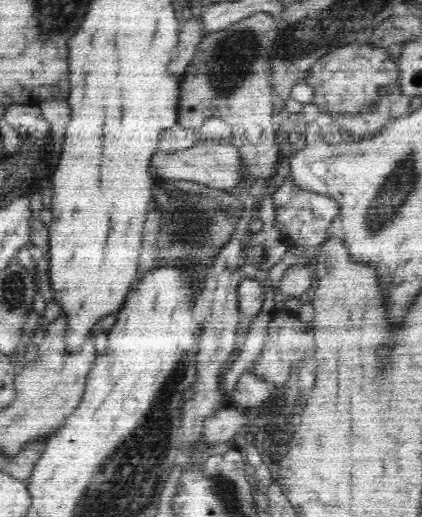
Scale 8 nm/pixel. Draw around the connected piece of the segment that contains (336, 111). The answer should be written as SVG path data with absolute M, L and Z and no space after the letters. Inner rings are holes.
M365 40L364 42L344 45L344 47L339 47L328 55L324 55L312 65L305 77L306 82L314 88L314 101L312 103L318 109L322 107L319 111L326 111L332 117L346 116L349 118L360 112L367 112L376 102L379 102L381 95L378 92L378 87L396 82L398 69L396 62L393 61L393 57L389 56L385 47L372 47L369 40Z

